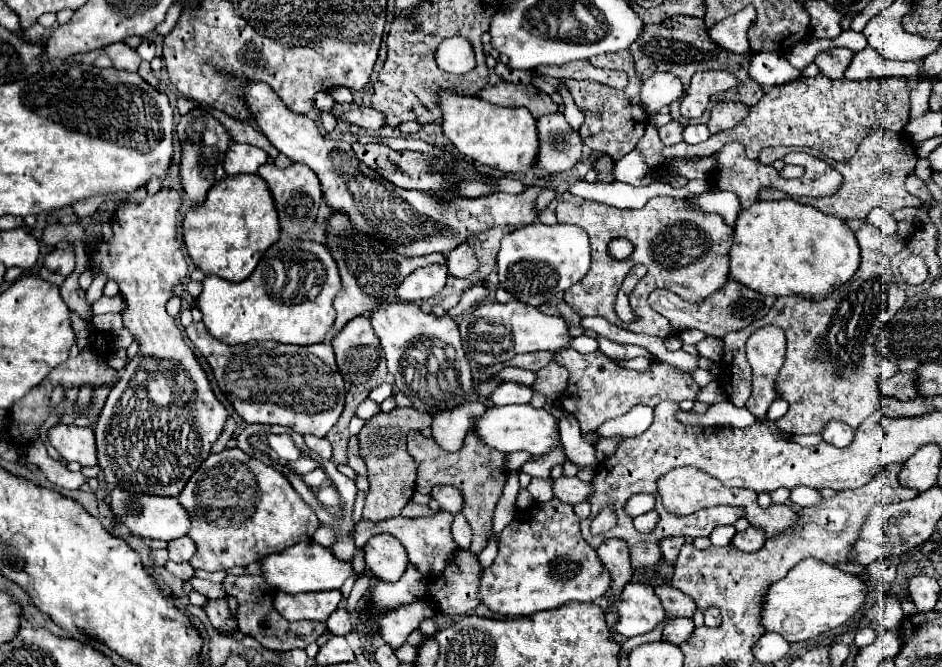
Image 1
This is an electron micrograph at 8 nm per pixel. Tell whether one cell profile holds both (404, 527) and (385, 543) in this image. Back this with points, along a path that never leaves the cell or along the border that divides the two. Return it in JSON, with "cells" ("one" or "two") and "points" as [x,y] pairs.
{"cells":"two","points":[[364,549],[367,542],[373,536],[376,536],[378,533],[389,533],[396,536],[403,543],[403,546],[407,549],[410,563]]}

